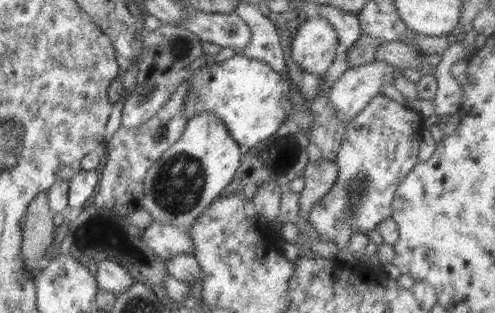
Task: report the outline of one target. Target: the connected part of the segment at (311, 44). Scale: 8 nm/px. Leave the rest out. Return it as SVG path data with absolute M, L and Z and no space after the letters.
M318 18L305 19L291 45L291 59L307 73L323 76L336 58L337 33L328 20Z

